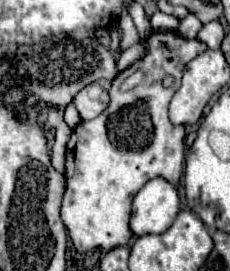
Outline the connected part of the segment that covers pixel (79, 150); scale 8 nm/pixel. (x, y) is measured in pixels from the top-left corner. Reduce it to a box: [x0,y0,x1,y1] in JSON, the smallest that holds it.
[62,31,208,253]

